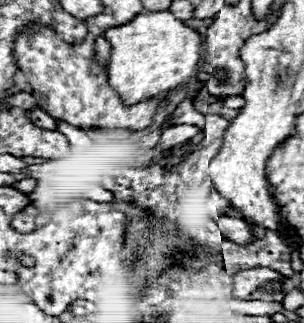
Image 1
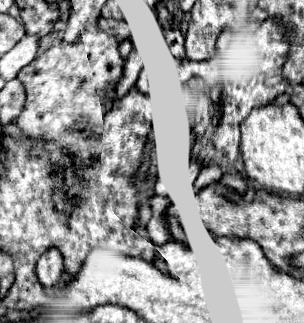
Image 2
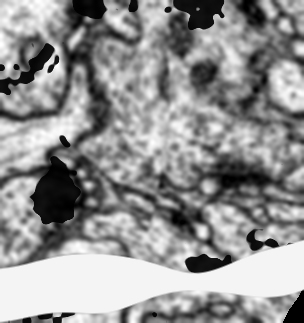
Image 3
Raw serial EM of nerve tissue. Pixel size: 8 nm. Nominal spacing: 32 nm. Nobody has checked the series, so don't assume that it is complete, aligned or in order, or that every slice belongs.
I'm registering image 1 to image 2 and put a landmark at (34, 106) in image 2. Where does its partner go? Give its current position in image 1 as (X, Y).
(85, 293)

